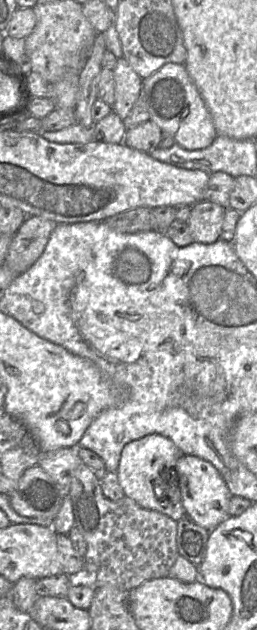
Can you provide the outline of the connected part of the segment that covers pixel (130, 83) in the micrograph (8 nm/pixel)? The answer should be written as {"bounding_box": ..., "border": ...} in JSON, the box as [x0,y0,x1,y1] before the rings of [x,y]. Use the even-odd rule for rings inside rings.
{"bounding_box":[113,57,143,120],"border":[[[124,57],[118,58],[114,67],[115,102],[113,111],[124,120],[132,110],[142,88],[143,79]]]}

